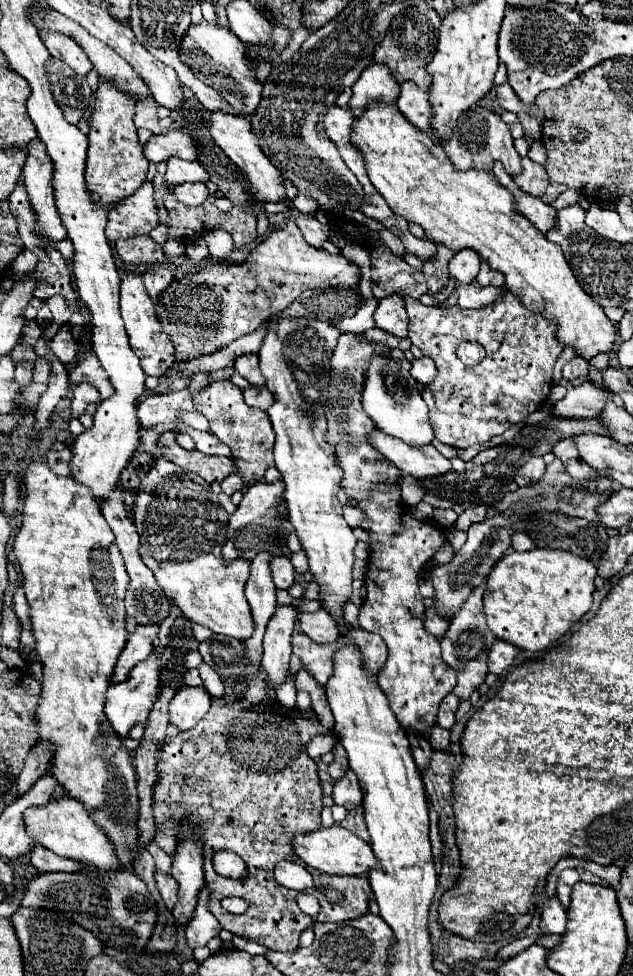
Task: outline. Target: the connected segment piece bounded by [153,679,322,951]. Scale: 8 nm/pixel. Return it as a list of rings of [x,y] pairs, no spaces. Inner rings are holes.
[[[222,679],[222,681],[226,687],[222,703],[230,707],[224,707],[218,701],[212,703],[208,715],[194,729],[182,731],[180,735],[170,737],[164,743],[162,759],[158,761],[160,781],[154,787],[153,810],[156,831],[162,823],[172,819],[176,823],[176,839],[182,839],[186,837],[184,817],[188,821],[194,821],[204,841],[204,873],[206,873],[206,885],[212,893],[210,911],[220,921],[222,929],[230,931],[232,935],[252,939],[274,951],[294,951],[298,947],[300,935],[308,929],[308,925],[312,925],[312,917],[308,917],[306,913],[298,909],[296,891],[278,885],[272,871],[280,859],[294,861],[296,857],[292,849],[294,835],[298,833],[308,835],[320,827],[322,791],[318,783],[318,771],[316,771],[316,763],[306,755],[306,749],[304,749],[310,737],[300,737],[300,733],[296,733],[298,723],[302,723],[296,719],[316,719],[316,715],[312,711],[302,715],[298,709],[286,709],[278,701],[268,699],[266,689],[264,689],[266,685],[262,679],[254,679],[254,683],[250,683],[250,689],[246,693],[232,691],[234,679]],[[268,749],[272,751],[272,759],[258,753],[258,751],[268,751]],[[216,851],[234,851],[236,855],[240,855],[246,863],[248,875],[244,879],[226,879],[218,875],[212,865],[212,857]],[[224,897],[242,897],[244,901],[248,901],[248,911],[242,915],[228,913],[220,905]]]

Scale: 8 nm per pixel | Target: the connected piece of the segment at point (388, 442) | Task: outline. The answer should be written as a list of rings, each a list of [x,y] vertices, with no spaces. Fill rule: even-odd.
[[[378,427],[372,429],[366,439],[368,443],[374,445],[378,453],[382,453],[400,471],[416,479],[452,471],[450,461],[432,443],[426,447],[408,447],[408,443],[402,443],[402,439],[394,439],[392,435],[386,435]]]

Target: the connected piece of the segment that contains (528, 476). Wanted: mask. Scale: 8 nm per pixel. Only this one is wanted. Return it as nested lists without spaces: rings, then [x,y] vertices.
[[[530,457],[530,461],[524,463],[524,465],[516,471],[514,481],[516,481],[520,487],[532,485],[532,483],[536,483],[536,481],[542,479],[544,469],[546,469],[546,465],[544,465],[544,459],[542,459],[542,457]]]

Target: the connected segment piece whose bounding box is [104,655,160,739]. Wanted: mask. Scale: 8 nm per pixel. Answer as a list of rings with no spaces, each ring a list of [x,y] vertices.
[[[150,655],[146,661],[138,663],[130,671],[130,679],[128,681],[118,683],[114,687],[108,687],[108,701],[106,701],[104,713],[106,713],[108,723],[118,733],[120,739],[126,739],[128,731],[134,725],[144,723],[148,719],[148,713],[150,713],[152,703],[154,703],[158,693],[160,693],[160,657],[156,657],[156,655]]]

